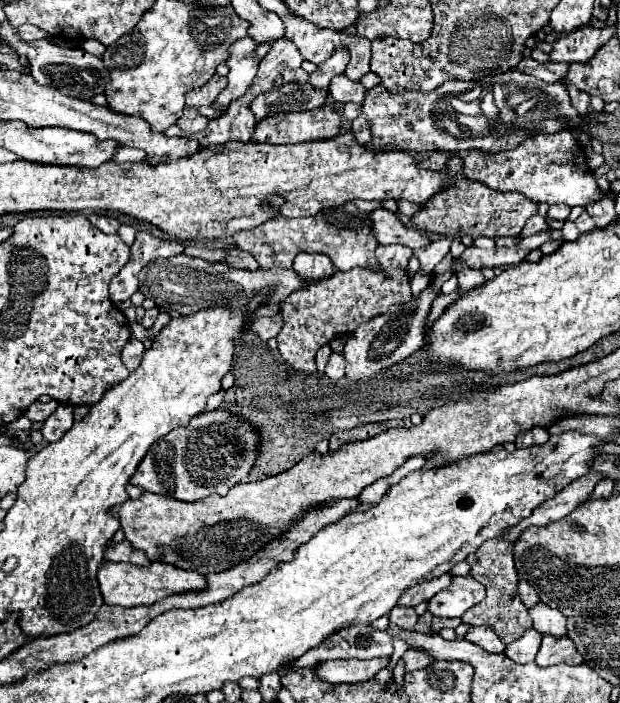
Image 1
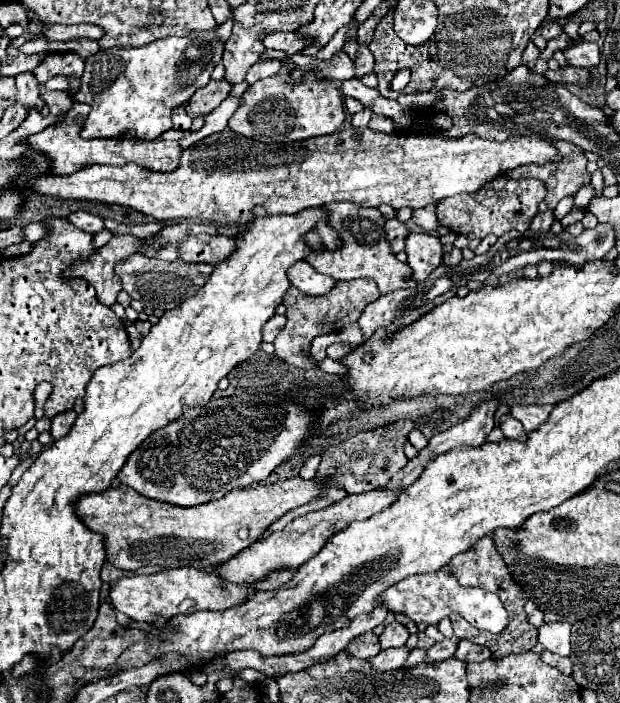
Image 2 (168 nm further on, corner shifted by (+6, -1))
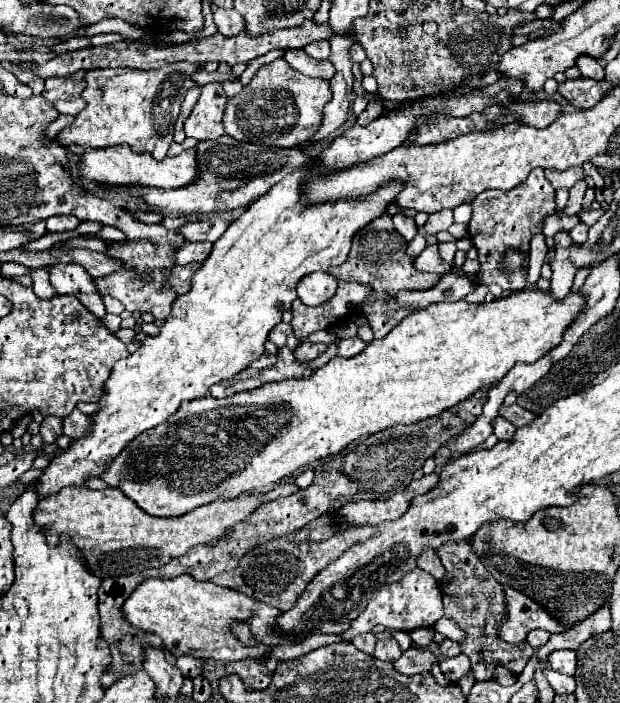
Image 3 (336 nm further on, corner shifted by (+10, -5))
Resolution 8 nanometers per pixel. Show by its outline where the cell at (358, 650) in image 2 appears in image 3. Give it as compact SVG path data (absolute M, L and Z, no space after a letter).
M364 633L364 635L354 637L354 639L352 639L352 643L354 643L360 651L364 651L364 653L372 655L372 653L374 653L374 643L376 643L376 637L374 637L374 633Z

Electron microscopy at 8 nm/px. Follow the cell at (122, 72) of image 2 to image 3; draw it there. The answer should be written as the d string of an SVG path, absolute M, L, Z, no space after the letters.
M174 61L162 69L138 71L138 69L90 69L86 71L86 89L82 99L86 107L76 115L70 129L58 133L58 141L68 145L74 155L86 149L112 147L126 143L132 151L148 151L154 159L164 159L170 143L180 105L188 89L196 87L192 75L200 69L200 63Z

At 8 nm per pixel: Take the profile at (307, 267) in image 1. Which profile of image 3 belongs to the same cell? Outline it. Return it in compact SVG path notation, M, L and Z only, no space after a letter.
M326 271L310 273L298 281L298 297L304 301L304 305L316 307L334 295L336 285L336 277Z

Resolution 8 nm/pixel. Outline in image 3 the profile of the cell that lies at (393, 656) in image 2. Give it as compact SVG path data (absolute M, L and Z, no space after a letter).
M410 647L402 653L400 659L392 661L392 667L398 673L404 675L416 675L416 673L428 673L430 665L438 661L436 655L432 655L428 649L420 649L420 647Z

